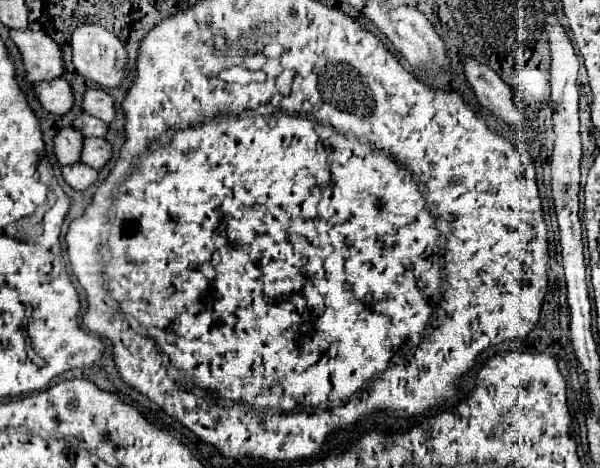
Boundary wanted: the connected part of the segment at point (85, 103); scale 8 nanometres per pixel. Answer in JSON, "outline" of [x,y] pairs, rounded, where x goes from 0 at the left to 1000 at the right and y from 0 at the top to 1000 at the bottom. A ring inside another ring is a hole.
{"outline":[[[145,190],[138,199],[138,216],[135,216],[135,229],[142,241],[155,246],[155,250],[165,250],[168,259],[175,263],[185,263],[188,250],[192,250],[192,233],[188,233],[188,212],[172,194],[172,190]]]}

